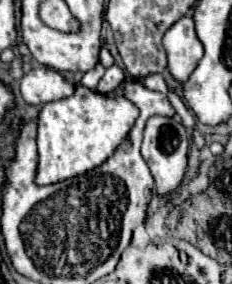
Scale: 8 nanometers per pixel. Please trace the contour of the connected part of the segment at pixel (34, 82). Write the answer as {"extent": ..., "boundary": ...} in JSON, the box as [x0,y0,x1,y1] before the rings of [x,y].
{"extent":[20,68,79,105],"boundary":[[[33,68],[20,80],[20,92],[26,103],[43,105],[65,96],[71,96],[79,84],[71,82],[67,76],[53,68]]]}

